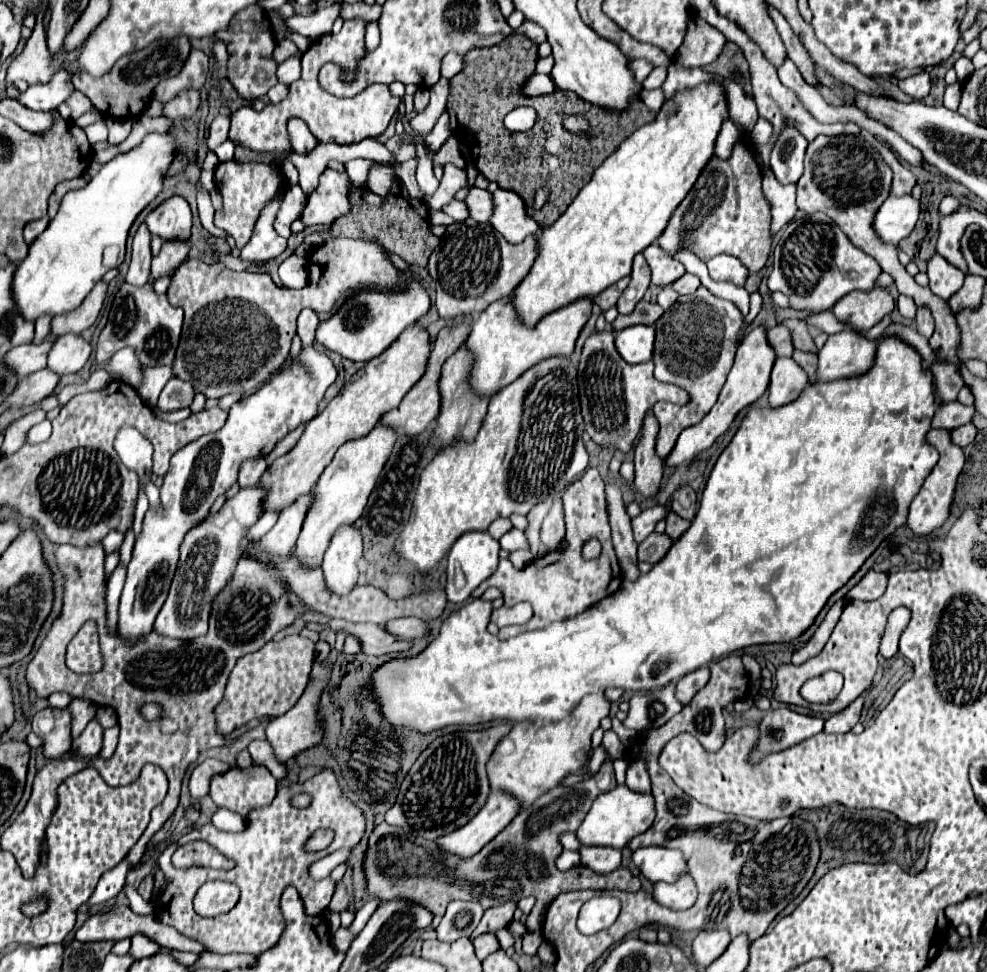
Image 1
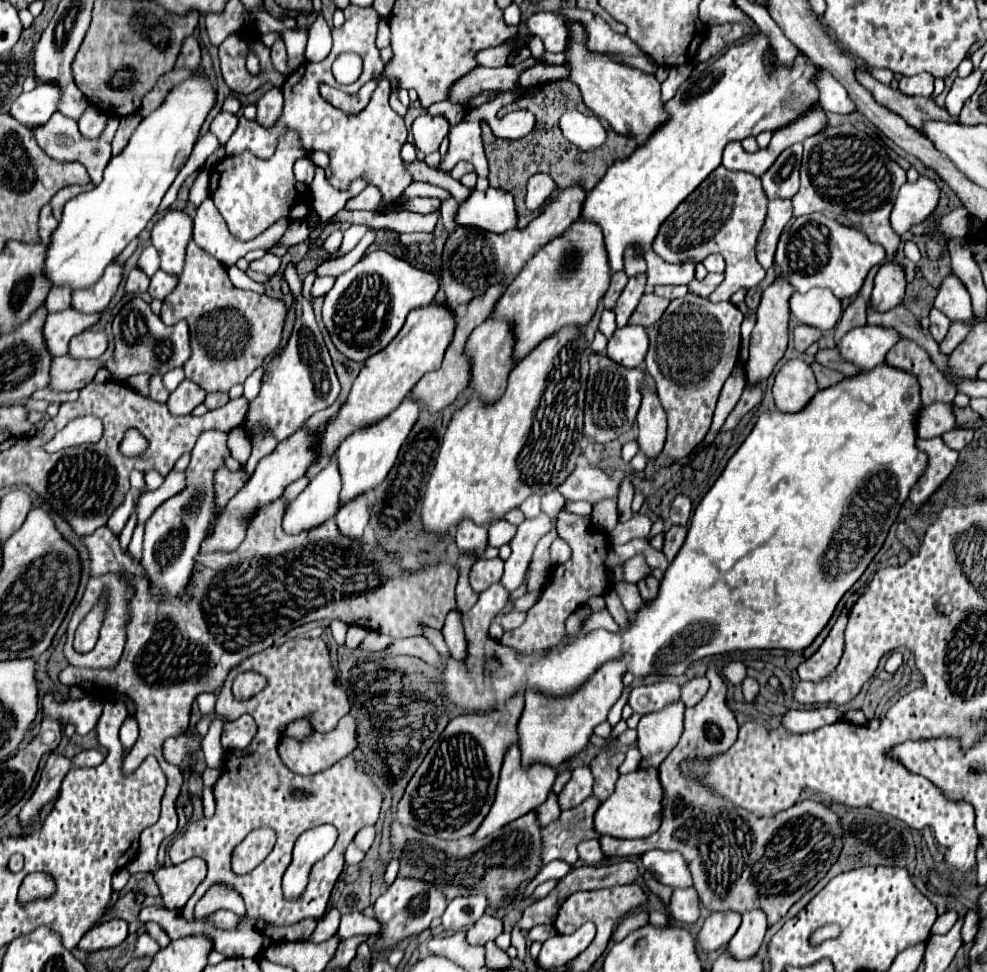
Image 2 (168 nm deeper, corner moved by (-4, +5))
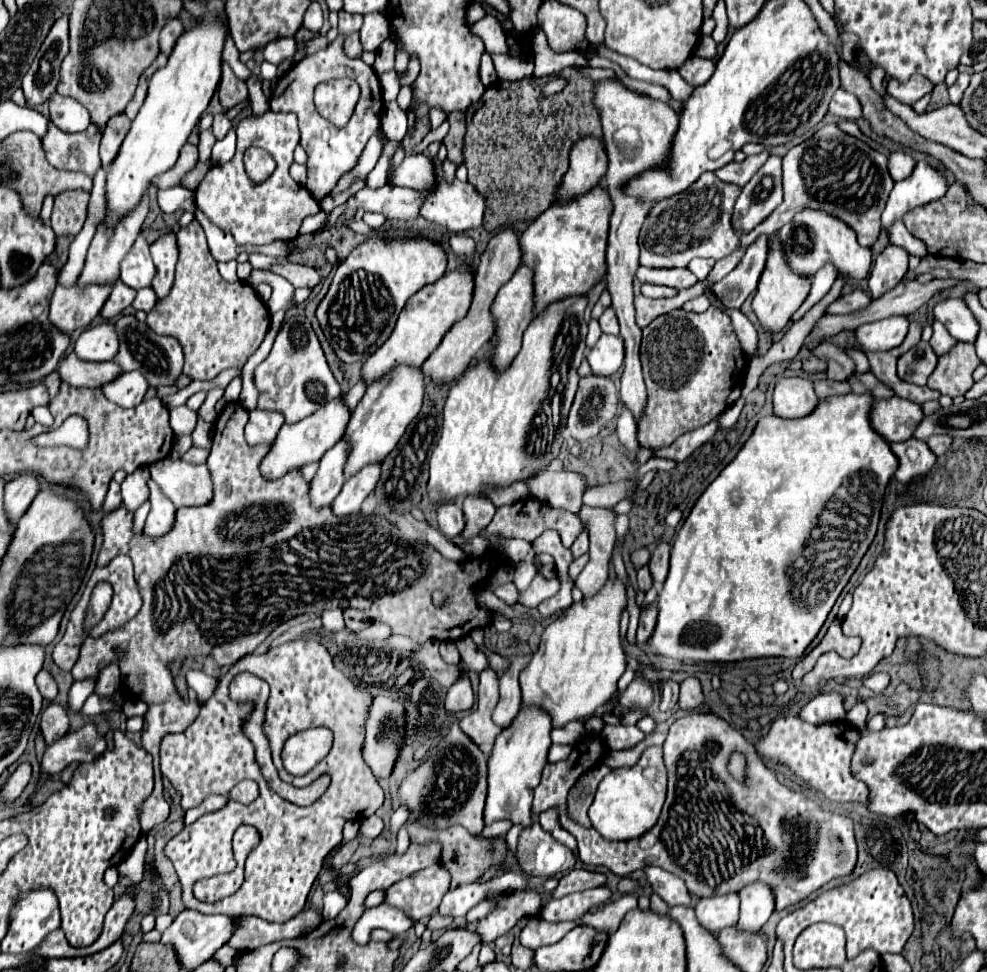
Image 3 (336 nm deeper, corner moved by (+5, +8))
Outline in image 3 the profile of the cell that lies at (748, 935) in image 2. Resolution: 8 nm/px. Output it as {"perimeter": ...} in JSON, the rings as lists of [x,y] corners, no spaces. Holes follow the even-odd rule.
{"perimeter":[[[748,884],[742,888],[740,900],[742,904],[738,926],[742,930],[758,932],[774,912],[774,892],[770,892],[766,884]]]}

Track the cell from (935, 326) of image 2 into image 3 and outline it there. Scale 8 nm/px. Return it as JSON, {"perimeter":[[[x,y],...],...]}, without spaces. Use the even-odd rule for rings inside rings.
{"perimeter":[[[934,322],[932,326],[934,326],[934,336],[932,336],[932,340],[930,340],[930,346],[932,346],[932,350],[934,350],[938,356],[944,356],[946,352],[950,352],[950,348],[954,348],[954,344],[956,344],[958,340],[954,340],[954,338],[950,336],[950,332],[946,332],[946,328],[944,328],[940,322]]]}

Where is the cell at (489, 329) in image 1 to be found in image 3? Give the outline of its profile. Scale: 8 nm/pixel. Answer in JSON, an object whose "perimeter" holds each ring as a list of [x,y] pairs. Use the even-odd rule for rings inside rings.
{"perimeter":[[[602,184],[590,192],[576,196],[562,204],[552,204],[538,216],[522,234],[524,264],[534,270],[534,302],[536,314],[546,310],[552,302],[586,294],[604,278],[608,222],[612,214],[610,196]]]}

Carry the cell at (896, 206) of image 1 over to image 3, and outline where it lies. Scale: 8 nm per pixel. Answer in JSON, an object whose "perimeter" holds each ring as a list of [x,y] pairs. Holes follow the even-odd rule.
{"perimeter":[[[926,160],[918,162],[910,178],[894,184],[894,190],[882,212],[882,226],[888,228],[896,218],[902,218],[908,210],[928,204],[932,200],[940,200],[946,190],[946,178]]]}

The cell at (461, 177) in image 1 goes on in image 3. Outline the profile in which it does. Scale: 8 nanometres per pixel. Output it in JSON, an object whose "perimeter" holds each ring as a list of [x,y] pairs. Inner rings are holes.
{"perimeter":[[[382,186],[382,188],[364,188],[356,192],[346,204],[338,206],[332,212],[332,222],[338,220],[338,216],[346,210],[358,210],[364,208],[366,212],[380,212],[388,218],[398,218],[398,220],[412,220],[418,216],[418,210],[422,206],[424,196],[420,196],[416,190],[410,188],[392,188],[392,186]]]}

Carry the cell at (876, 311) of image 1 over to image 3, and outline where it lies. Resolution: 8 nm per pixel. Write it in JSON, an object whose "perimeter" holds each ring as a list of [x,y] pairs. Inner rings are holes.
{"perimeter":[[[886,246],[886,250],[876,258],[868,284],[872,296],[882,296],[902,282],[908,270],[908,252],[900,246]]]}

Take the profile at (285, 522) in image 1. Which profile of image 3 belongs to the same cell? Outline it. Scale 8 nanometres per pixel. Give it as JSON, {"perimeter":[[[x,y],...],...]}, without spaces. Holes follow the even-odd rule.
{"perimeter":[[[344,438],[332,446],[320,460],[318,474],[310,482],[310,500],[316,508],[322,508],[324,504],[332,504],[334,498],[338,496],[344,476],[342,468],[346,466],[346,448],[350,448]]]}

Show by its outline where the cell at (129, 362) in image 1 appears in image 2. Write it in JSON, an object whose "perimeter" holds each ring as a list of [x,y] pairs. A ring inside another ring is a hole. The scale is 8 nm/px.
{"perimeter":[[[151,375],[151,379],[149,379],[149,397],[155,399],[155,401],[163,401],[163,403],[167,401],[169,391],[163,387],[161,375]]]}

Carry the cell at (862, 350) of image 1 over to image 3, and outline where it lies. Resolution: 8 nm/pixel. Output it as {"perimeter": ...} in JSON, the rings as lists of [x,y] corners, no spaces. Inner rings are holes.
{"perimeter":[[[894,316],[894,318],[884,318],[878,322],[864,324],[854,334],[866,352],[892,350],[894,346],[900,346],[902,340],[906,338],[908,324],[910,322],[906,316]]]}

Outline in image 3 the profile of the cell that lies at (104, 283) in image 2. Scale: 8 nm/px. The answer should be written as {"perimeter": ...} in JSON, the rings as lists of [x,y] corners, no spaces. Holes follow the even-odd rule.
{"perimeter":[[[142,196],[142,204],[138,204],[138,208],[134,208],[134,212],[130,212],[130,216],[126,216],[126,220],[118,224],[114,240],[106,240],[106,232],[102,232],[102,228],[96,228],[78,284],[108,284],[118,278],[118,266],[140,234],[146,214],[148,196]]]}

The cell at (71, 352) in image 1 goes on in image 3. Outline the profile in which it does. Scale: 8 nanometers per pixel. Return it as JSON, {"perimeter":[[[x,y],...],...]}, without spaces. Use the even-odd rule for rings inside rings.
{"perimeter":[[[112,322],[88,328],[76,340],[74,352],[84,362],[108,362],[118,354],[118,332]]]}

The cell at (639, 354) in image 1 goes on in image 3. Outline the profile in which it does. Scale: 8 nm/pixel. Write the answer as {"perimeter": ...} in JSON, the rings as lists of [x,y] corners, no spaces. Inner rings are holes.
{"perimeter":[[[602,334],[600,340],[588,350],[586,360],[592,374],[612,376],[624,364],[624,342],[620,336]]]}

